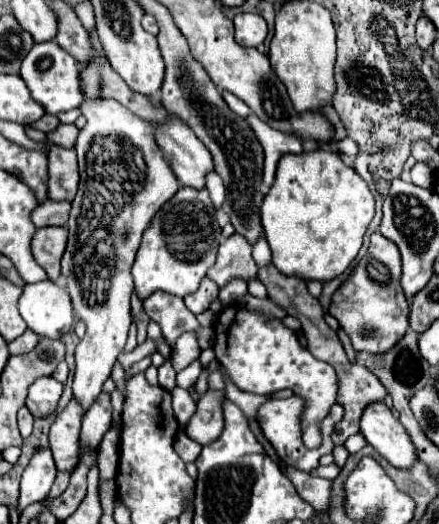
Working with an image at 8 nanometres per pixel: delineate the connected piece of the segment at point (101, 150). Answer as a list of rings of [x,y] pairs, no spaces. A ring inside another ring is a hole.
[[[88,98],[80,104],[82,114],[86,116],[86,126],[82,128],[76,140],[76,154],[80,166],[80,188],[72,202],[70,220],[68,220],[68,246],[62,256],[62,276],[66,278],[66,286],[72,298],[74,314],[86,324],[86,336],[76,346],[76,372],[74,372],[74,396],[84,406],[90,408],[94,398],[100,394],[102,384],[112,372],[112,366],[118,354],[124,350],[128,328],[130,328],[130,298],[134,292],[134,282],[130,276],[130,268],[140,246],[144,230],[150,226],[154,214],[168,202],[180,188],[174,172],[166,164],[162,152],[154,142],[154,122],[140,120],[130,110],[114,102],[112,98]],[[102,212],[108,212],[102,220]]]

